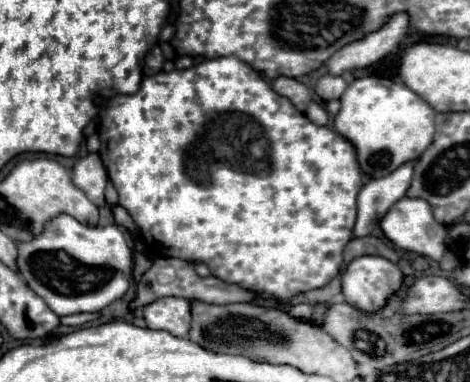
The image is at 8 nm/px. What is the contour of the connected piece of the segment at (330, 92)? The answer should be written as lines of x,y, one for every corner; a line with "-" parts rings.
323,75
317,81
315,93
323,99
323,101
331,101
331,99
341,99
343,89
347,89
347,83
341,77
331,77
331,75

